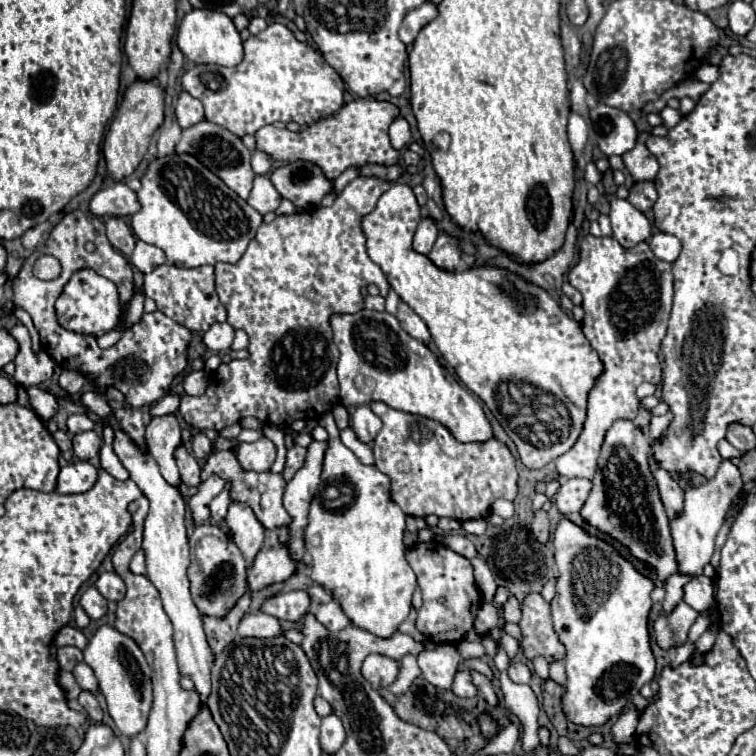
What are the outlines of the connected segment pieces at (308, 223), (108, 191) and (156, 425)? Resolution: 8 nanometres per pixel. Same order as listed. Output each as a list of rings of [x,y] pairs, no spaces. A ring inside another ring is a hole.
[[[359,176],[345,186],[331,208],[319,206],[313,208],[313,212],[277,216],[271,224],[261,224],[257,236],[251,240],[239,262],[215,264],[215,290],[227,310],[227,322],[247,333],[249,358],[221,364],[213,374],[213,380],[209,380],[209,388],[203,396],[181,396],[179,412],[189,426],[219,432],[245,416],[255,416],[261,422],[287,428],[295,420],[321,420],[325,412],[331,412],[339,404],[339,382],[335,374],[339,350],[333,342],[329,318],[333,314],[357,314],[363,310],[361,290],[369,284],[375,284],[383,298],[389,292],[385,274],[367,254],[367,238],[361,228],[363,216],[373,212],[379,196],[389,186],[391,182],[387,180]],[[307,288],[315,290],[313,300],[303,296]]]
[[[113,182],[103,186],[89,204],[93,216],[131,216],[139,210],[137,194],[125,182]]]
[[[173,414],[157,416],[149,422],[145,430],[147,450],[157,460],[163,478],[167,478],[167,482],[171,482],[173,486],[181,484],[179,470],[173,458],[175,446],[179,446],[179,442],[181,442],[181,426]]]

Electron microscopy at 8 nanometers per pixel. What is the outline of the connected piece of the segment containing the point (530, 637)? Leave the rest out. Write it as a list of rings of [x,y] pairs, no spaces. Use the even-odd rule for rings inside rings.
[[[529,594],[523,602],[523,618],[519,622],[523,632],[523,650],[527,658],[537,654],[549,662],[563,658],[563,644],[551,626],[551,610],[541,594]]]

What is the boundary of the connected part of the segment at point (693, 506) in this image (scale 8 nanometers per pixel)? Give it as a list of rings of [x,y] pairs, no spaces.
[[[723,460],[717,474],[713,478],[709,478],[707,482],[703,482],[699,486],[689,484],[685,488],[683,510],[671,520],[671,536],[673,536],[681,576],[671,576],[665,584],[667,594],[663,600],[663,608],[667,614],[677,606],[677,602],[683,600],[683,582],[687,582],[687,578],[691,578],[691,574],[701,574],[705,564],[709,564],[709,560],[715,552],[715,536],[717,536],[721,524],[725,522],[725,516],[727,516],[733,500],[741,492],[741,488],[743,488],[741,474],[739,474],[737,466],[731,464],[731,460]]]

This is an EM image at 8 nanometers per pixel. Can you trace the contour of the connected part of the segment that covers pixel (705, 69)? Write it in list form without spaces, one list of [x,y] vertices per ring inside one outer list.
[[[701,64],[697,70],[695,70],[695,80],[701,80],[701,82],[715,82],[719,78],[719,68],[713,66],[713,64]]]

